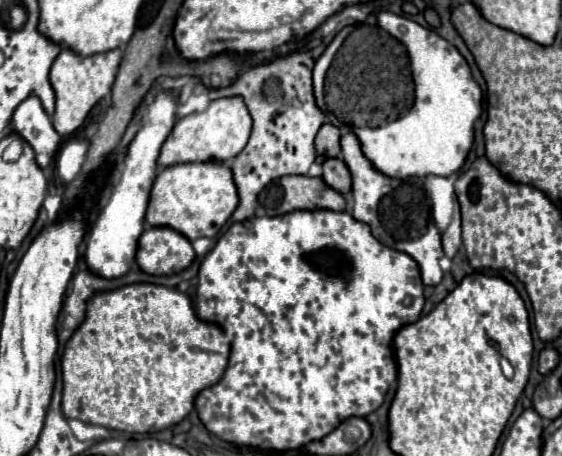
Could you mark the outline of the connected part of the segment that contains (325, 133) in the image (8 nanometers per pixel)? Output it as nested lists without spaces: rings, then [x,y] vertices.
[[[325,123],[325,125],[319,129],[317,137],[315,137],[315,149],[317,149],[317,153],[323,155],[323,157],[339,157],[339,155],[341,155],[339,137],[341,137],[339,129],[337,129],[335,125]]]

